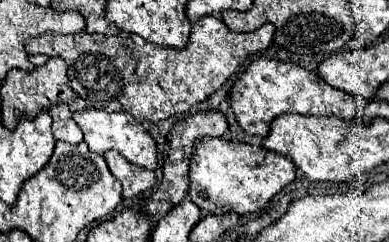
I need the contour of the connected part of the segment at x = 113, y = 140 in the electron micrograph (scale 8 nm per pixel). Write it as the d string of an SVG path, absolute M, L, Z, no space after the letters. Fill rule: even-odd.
M83 110L73 114L75 122L85 134L85 142L91 148L91 152L103 154L107 150L117 150L123 158L127 158L131 164L141 166L145 170L157 168L157 148L155 140L149 136L149 132L143 130L143 126L129 114L129 112L107 112L107 110Z

